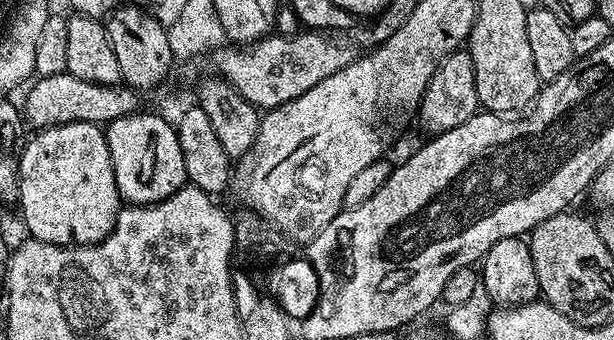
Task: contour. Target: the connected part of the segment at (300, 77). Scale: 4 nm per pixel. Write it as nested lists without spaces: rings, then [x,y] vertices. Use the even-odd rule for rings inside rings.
[[[301,31],[292,37],[269,35],[243,48],[224,47],[214,57],[217,74],[256,109],[277,109],[298,95],[306,95],[310,87],[318,87],[322,79],[356,60],[358,53],[351,44],[339,45],[328,37],[320,31]]]

